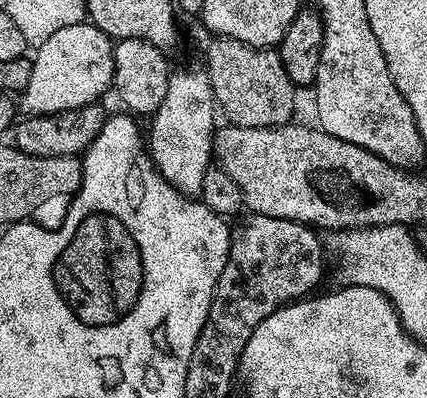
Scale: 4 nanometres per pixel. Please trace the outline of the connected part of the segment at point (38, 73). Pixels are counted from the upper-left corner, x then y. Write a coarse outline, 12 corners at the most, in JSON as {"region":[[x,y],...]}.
{"region":[[90,21],[37,46],[20,105],[34,115],[97,102],[113,40]]}

